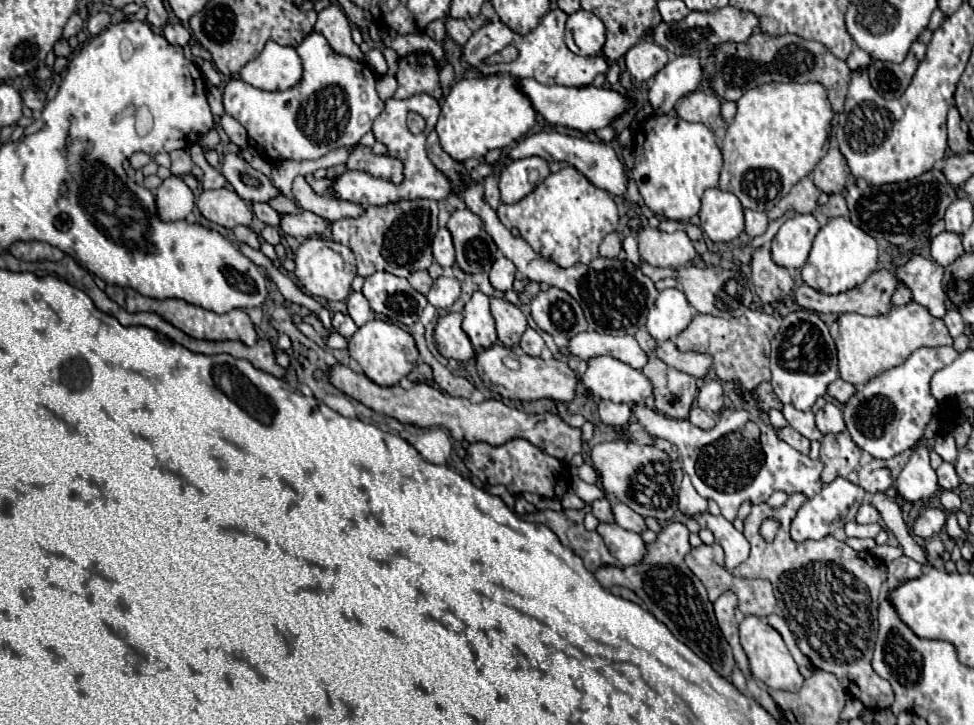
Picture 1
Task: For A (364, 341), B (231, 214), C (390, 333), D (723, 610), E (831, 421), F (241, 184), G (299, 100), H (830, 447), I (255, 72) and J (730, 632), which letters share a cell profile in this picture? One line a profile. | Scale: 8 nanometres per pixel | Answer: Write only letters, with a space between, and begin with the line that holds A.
A C
B
D J
E
F
G
H
I

